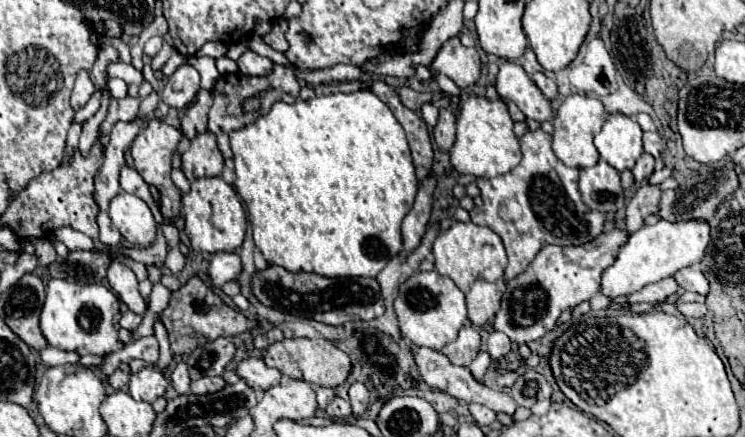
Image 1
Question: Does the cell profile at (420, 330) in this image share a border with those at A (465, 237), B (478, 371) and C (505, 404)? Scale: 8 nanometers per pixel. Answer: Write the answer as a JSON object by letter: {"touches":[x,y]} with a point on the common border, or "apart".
{"A":{"touches":[452,280]},"B":"apart","C":{"touches":[426,347]}}

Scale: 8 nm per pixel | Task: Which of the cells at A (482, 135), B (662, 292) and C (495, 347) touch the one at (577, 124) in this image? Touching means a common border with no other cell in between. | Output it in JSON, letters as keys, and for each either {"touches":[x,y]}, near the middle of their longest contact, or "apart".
{"A":"apart","B":"apart","C":"apart"}

